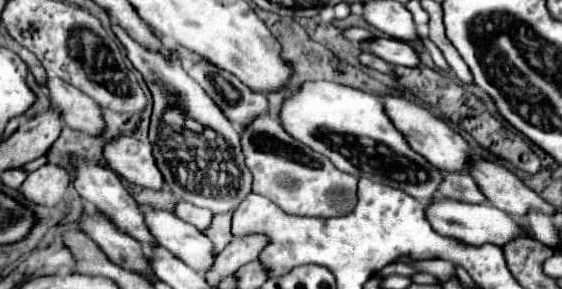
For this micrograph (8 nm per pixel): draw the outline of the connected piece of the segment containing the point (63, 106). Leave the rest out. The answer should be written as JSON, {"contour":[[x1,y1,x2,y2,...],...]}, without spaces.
{"contour":[[47,78,47,96,63,116,63,124,85,134,101,134,103,118,99,106,81,90,61,78]]}

